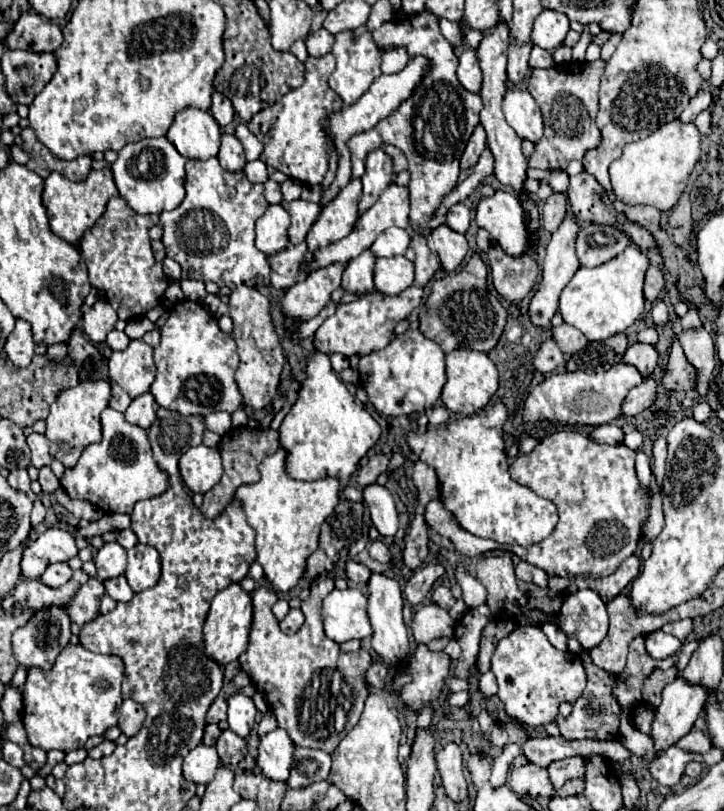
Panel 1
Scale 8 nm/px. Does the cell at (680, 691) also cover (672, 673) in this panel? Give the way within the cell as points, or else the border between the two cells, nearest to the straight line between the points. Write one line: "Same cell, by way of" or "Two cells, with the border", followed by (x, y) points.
Two cells, with the border (653, 709), (656, 709), (661, 704), (664, 688), (679, 677)

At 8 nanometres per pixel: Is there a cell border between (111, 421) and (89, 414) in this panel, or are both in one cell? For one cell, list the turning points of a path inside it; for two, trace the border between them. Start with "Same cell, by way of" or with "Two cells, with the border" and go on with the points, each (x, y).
Two cells, with the border (65, 469), (73, 468), (78, 463), (84, 448), (98, 443), (102, 439), (101, 413), (109, 405)

